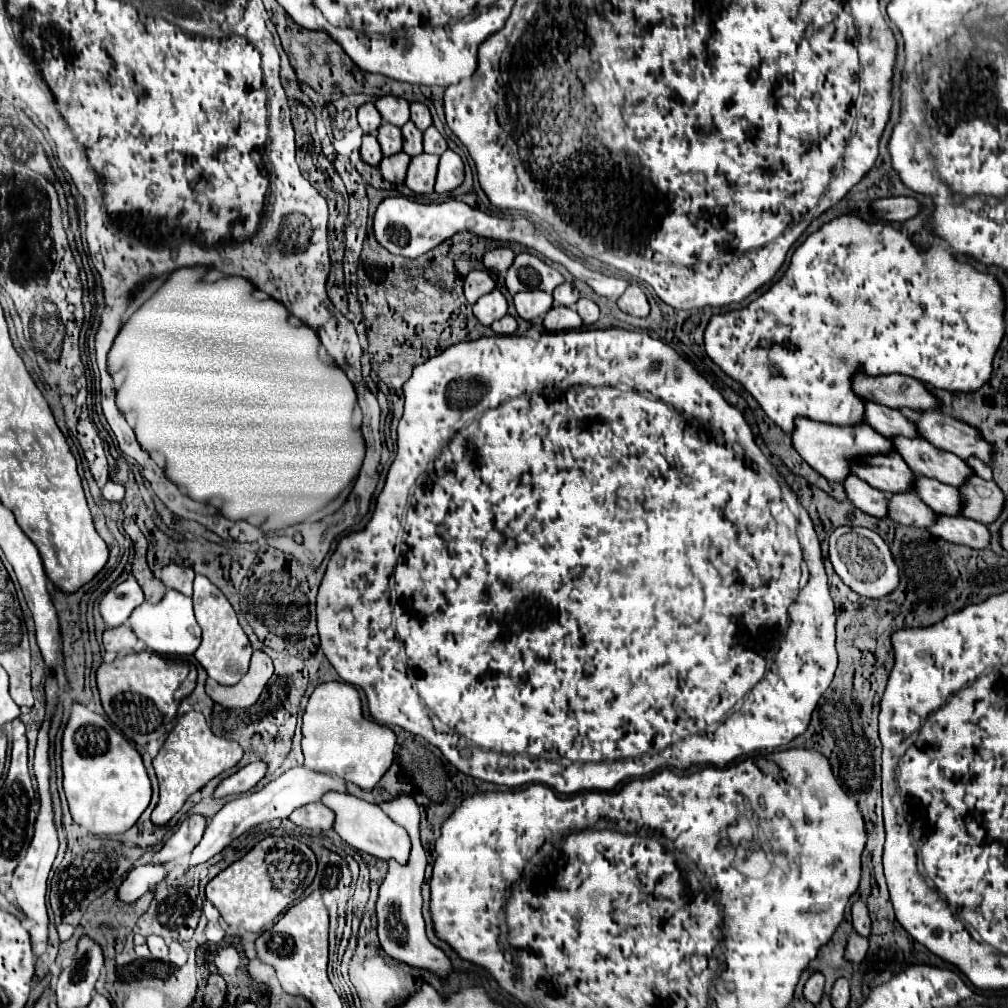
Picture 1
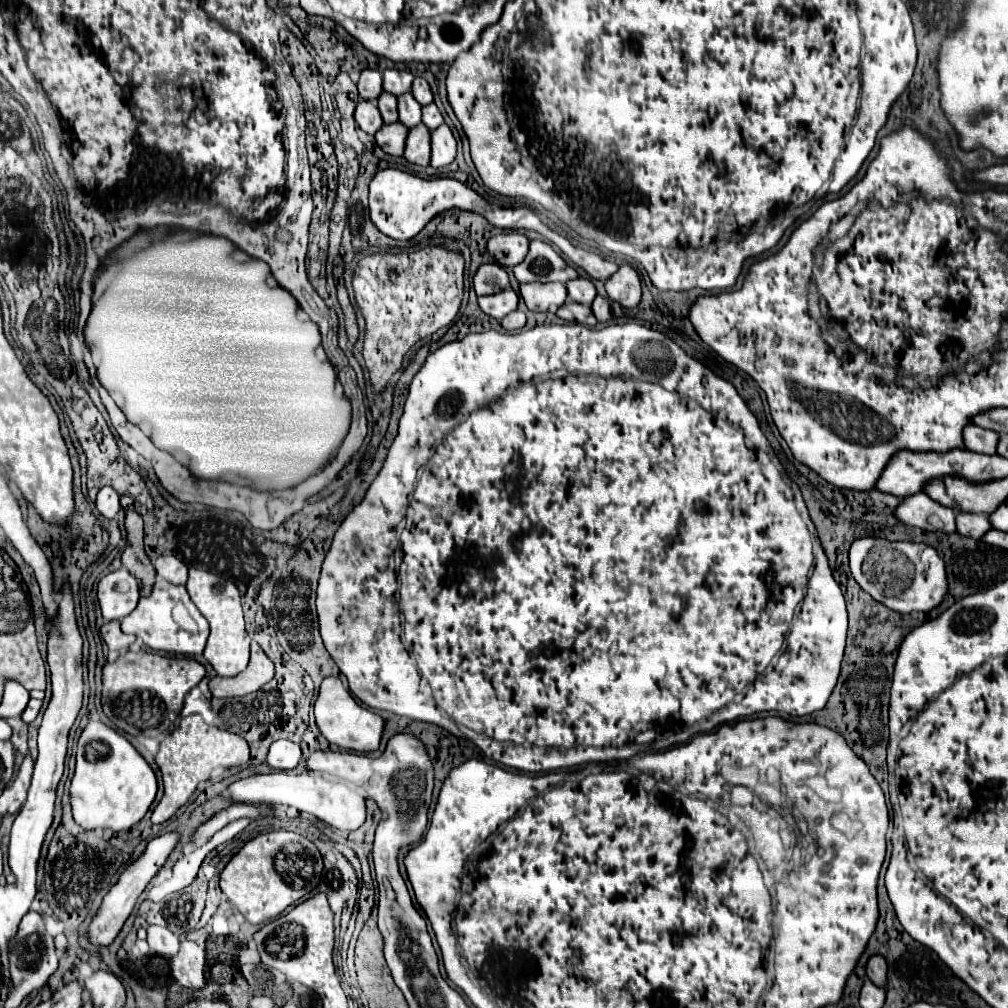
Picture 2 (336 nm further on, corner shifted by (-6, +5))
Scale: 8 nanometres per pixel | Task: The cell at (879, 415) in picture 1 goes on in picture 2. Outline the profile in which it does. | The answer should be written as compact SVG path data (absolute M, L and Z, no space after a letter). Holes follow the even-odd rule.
M967 426L965 434L967 448L979 454L997 454L997 442L999 434L993 430L983 430L979 426Z

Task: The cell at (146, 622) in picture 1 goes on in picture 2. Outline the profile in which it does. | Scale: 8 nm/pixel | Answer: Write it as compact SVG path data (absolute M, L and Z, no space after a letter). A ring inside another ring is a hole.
M157 580L151 594L147 598L141 598L137 608L121 620L121 630L125 634L141 638L151 650L183 654L183 656L201 654L205 650L205 642L209 636L207 620L191 602L185 586L175 586L165 580Z

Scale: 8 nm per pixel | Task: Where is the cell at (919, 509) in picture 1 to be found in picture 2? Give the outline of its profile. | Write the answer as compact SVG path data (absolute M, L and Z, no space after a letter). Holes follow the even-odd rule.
M959 512L957 514L957 532L969 538L979 540L981 536L985 536L991 530L991 522L985 514L967 514L967 512Z

